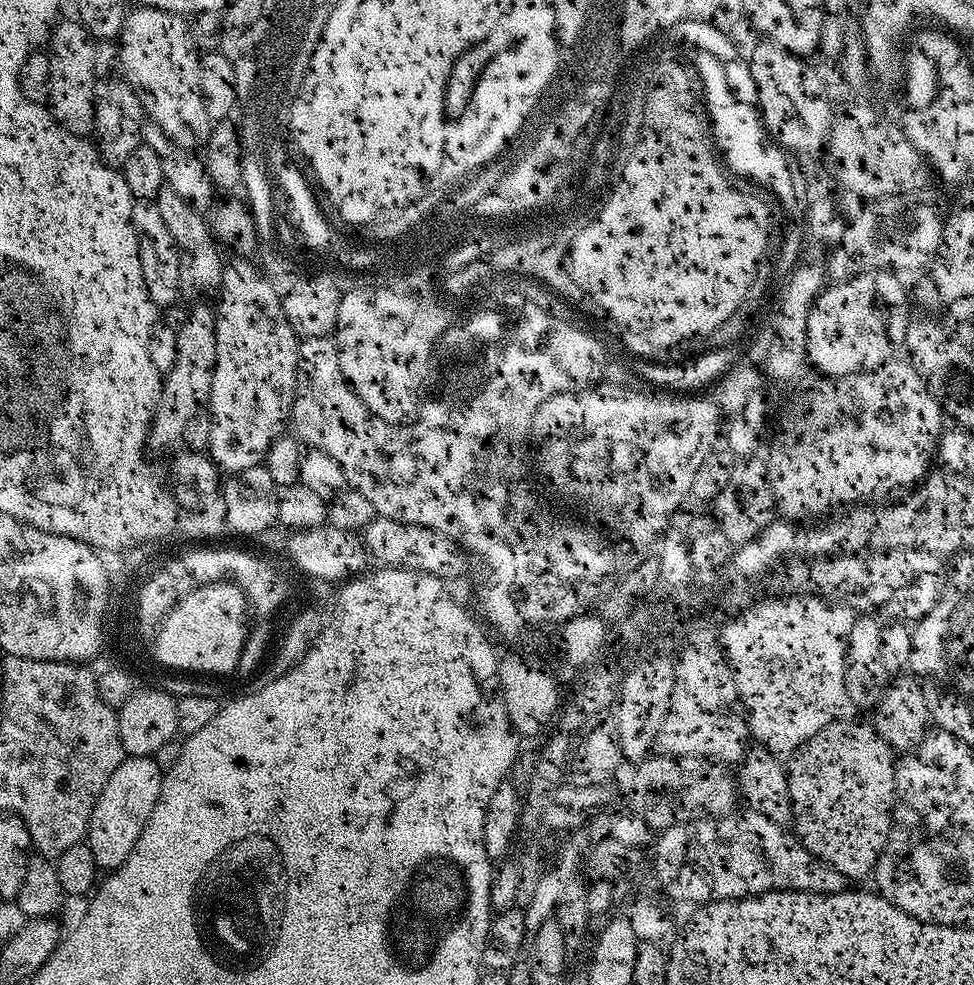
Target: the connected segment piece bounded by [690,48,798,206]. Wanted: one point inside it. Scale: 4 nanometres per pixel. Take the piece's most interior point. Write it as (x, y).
(741, 137)

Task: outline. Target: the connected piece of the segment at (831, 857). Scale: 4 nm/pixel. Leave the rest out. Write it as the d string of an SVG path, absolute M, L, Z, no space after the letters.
M855 719L839 720L814 734L787 761L794 834L822 862L842 870L849 881L871 877L888 841L892 825L892 805L896 802L896 762L893 749L878 735L871 723L856 724Z

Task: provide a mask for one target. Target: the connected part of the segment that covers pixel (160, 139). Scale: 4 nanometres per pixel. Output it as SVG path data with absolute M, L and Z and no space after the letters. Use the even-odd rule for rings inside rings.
M153 122L145 123L142 129L142 142L158 154L158 163L162 165L162 174L167 187L178 194L188 205L201 214L207 214L206 218L210 223L212 235L221 245L229 244L232 248L237 248L237 253L252 254L258 248L254 222L252 214L248 210L247 203L236 200L224 200L221 204L216 204L212 208L212 199L218 196L217 189L213 187L210 174L204 169L204 161L193 149L176 145L170 137ZM212 208L212 213L208 213ZM224 243L224 244L223 244Z

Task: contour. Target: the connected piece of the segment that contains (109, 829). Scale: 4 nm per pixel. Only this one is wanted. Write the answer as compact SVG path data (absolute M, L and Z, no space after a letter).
M125 755L118 770L114 770L114 774L110 774L110 782L106 782L106 786L102 786L102 794L98 794L98 802L94 802L94 814L90 814L86 837L90 854L94 854L97 869L115 870L130 858L150 814L154 814L154 806L158 802L160 791L164 785L164 774L165 772L160 769L158 762L153 757L129 755Z

